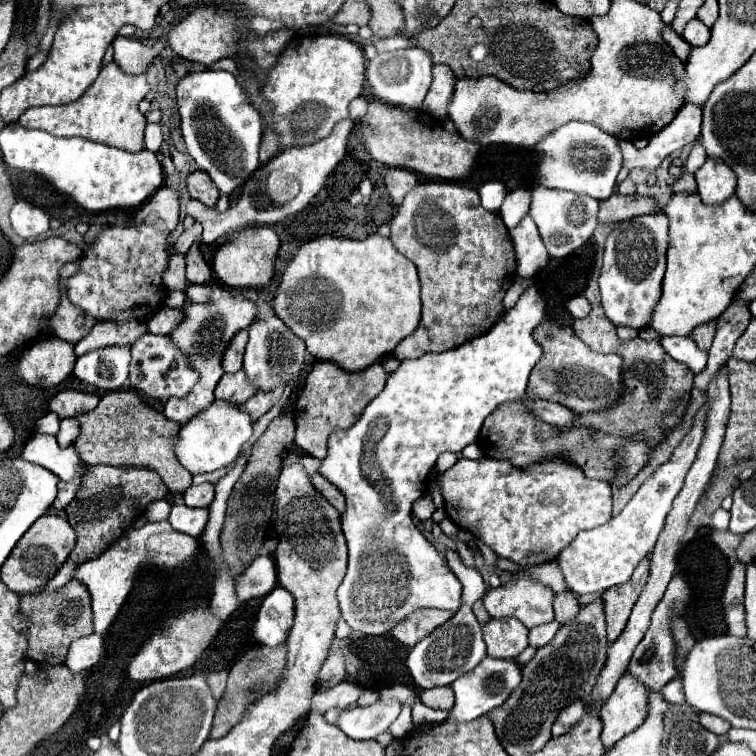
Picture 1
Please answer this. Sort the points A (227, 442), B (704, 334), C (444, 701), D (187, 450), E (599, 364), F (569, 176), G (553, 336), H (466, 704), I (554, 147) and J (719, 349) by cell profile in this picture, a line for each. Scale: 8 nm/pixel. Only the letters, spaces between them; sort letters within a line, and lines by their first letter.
A D
B
C
E G
F I
H
J

